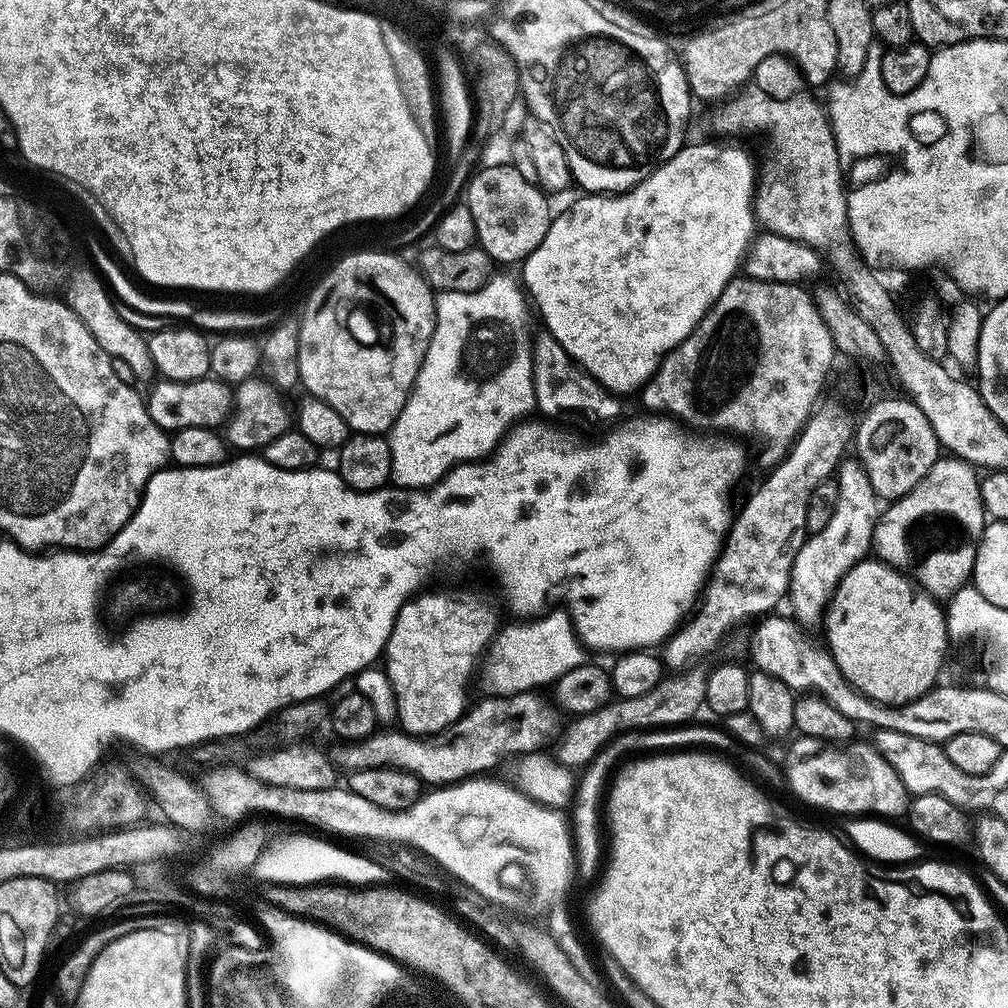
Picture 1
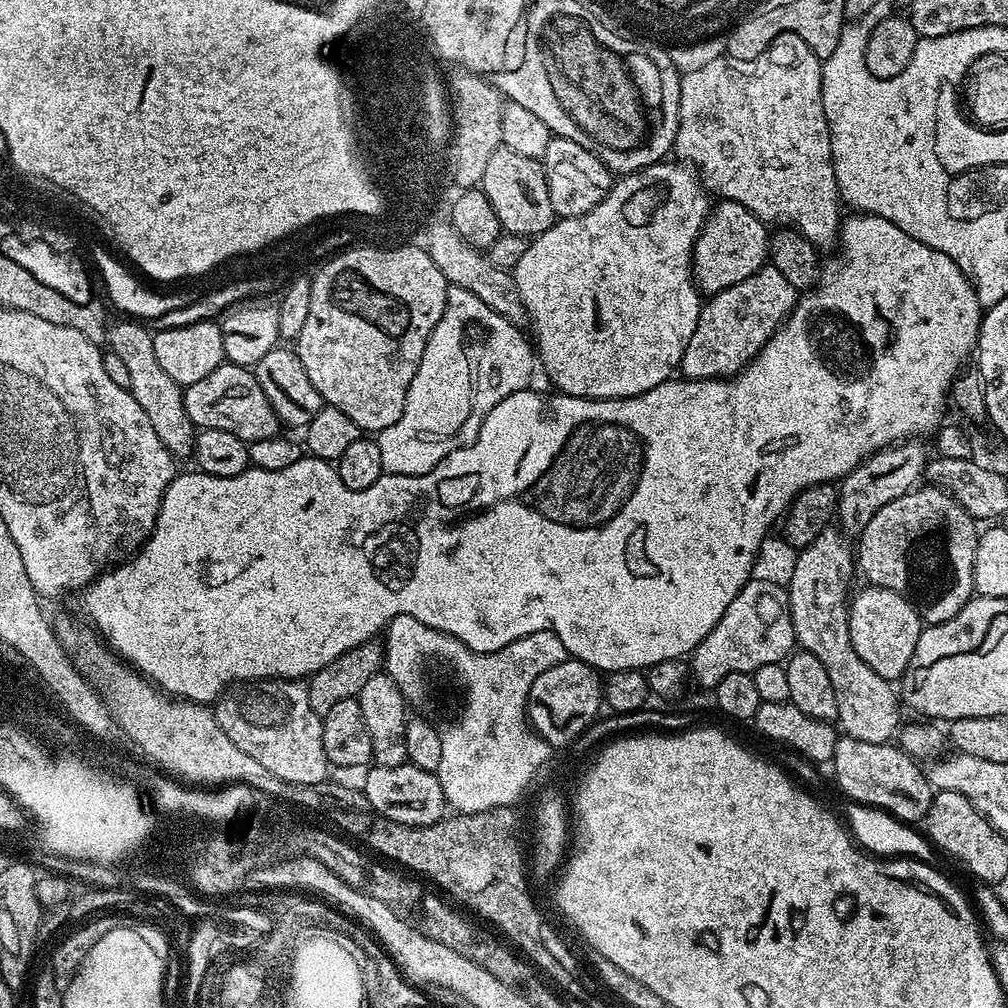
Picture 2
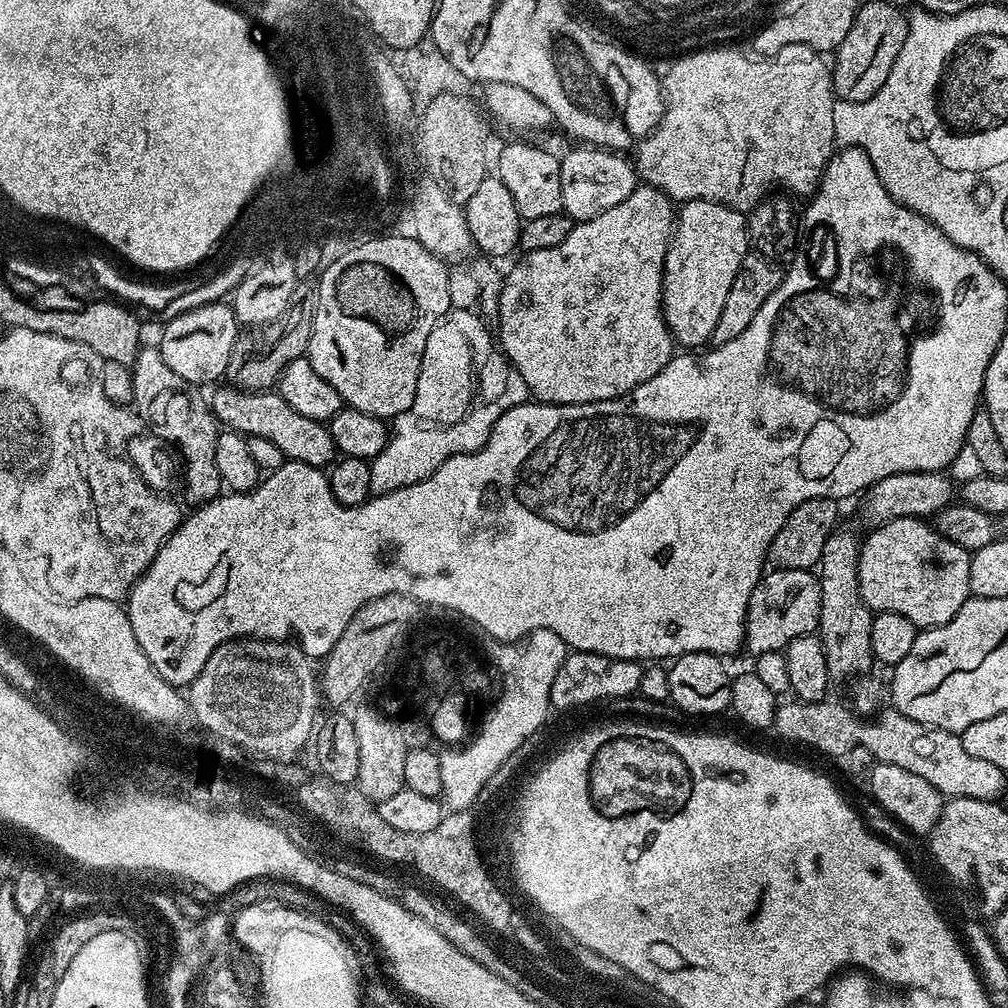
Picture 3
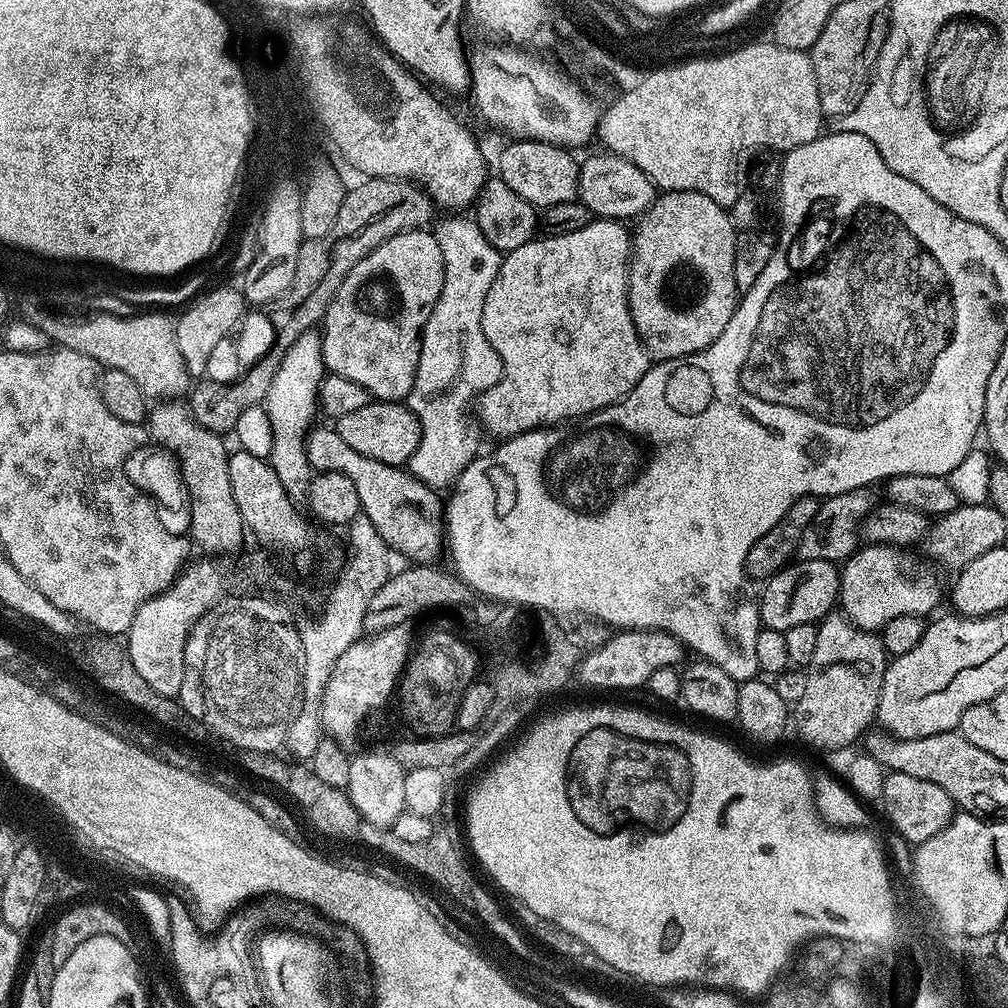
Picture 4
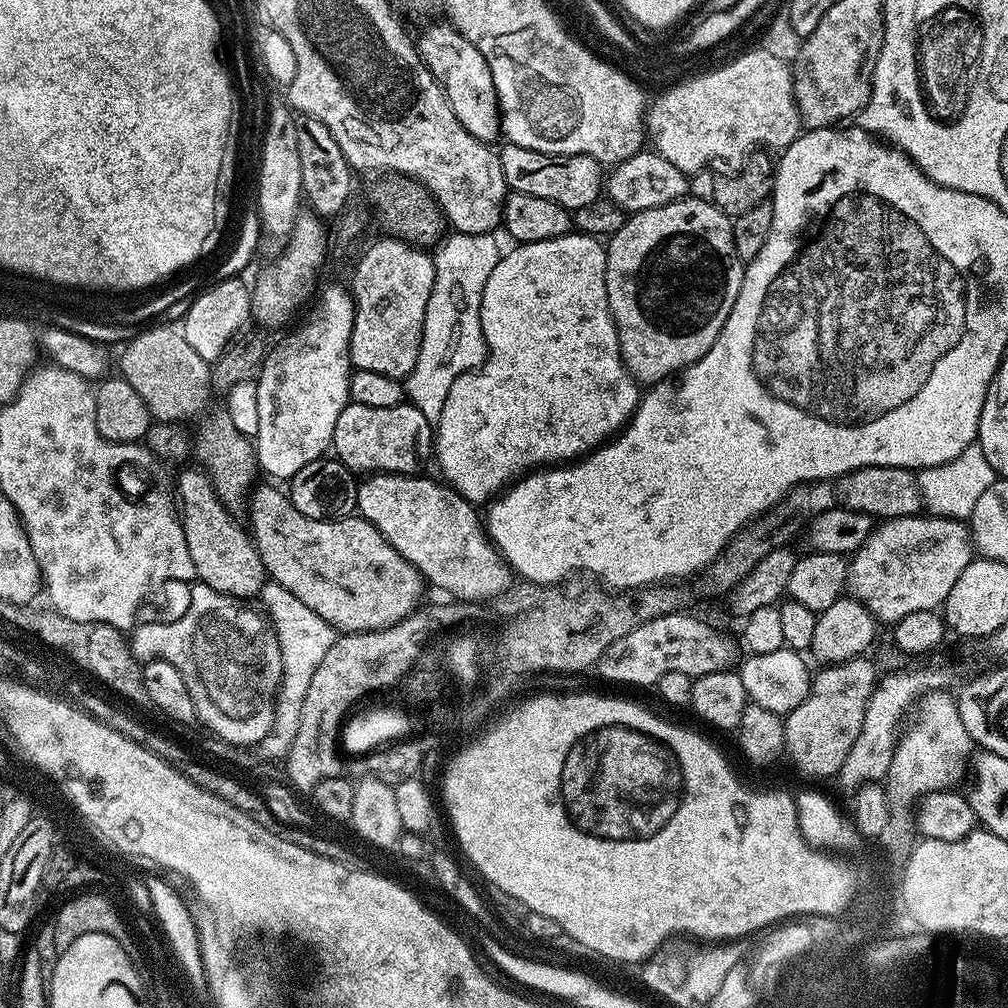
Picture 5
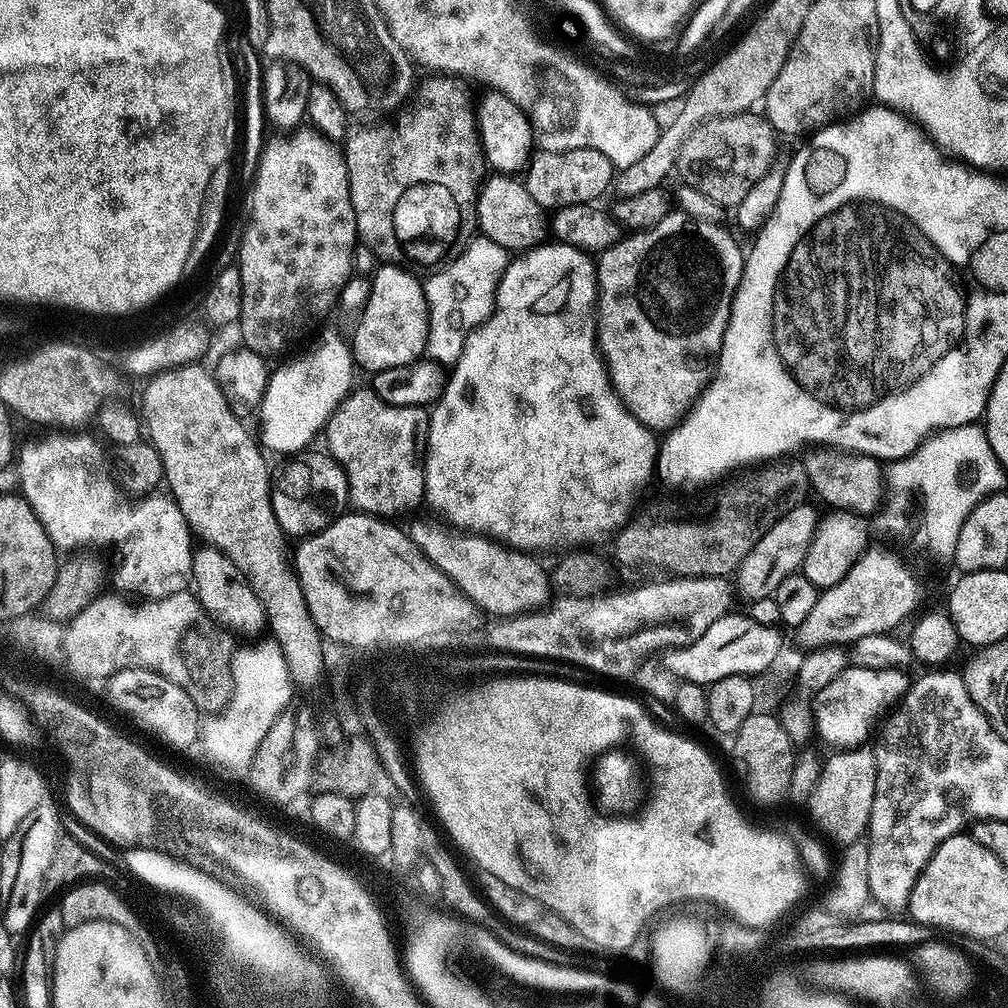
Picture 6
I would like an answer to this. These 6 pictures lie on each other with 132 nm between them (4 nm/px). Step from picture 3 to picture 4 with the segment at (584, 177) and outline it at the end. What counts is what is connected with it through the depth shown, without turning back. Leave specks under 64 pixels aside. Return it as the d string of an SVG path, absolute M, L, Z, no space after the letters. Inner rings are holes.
M603 155L583 157L578 178L578 199L596 218L628 222L631 216L643 216L658 195L656 185L634 162L621 156Z

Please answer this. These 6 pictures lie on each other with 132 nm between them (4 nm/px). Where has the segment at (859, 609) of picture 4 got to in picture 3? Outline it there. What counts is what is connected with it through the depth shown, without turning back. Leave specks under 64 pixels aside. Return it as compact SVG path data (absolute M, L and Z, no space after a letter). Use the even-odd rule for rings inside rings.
M914 516L894 518L890 522L881 524L871 529L869 536L863 537L858 558L858 586L862 594L862 602L873 614L889 612L890 614L902 614L918 630L937 628L958 610L962 610L969 597L964 595L964 576L956 580L956 572L948 572L944 564L944 552L932 552L936 556L936 572L932 572L932 580L920 580L920 584L912 584L912 556L928 556L928 552L912 552L916 544L912 544L912 524Z

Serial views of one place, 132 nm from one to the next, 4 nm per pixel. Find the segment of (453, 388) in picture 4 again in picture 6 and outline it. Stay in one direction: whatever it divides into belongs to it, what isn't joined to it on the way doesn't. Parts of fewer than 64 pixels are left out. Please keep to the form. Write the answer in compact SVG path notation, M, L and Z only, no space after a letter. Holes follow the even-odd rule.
M476 234L469 240L458 258L454 258L443 268L433 271L429 280L423 281L426 302L428 303L428 346L427 359L435 360L441 366L451 366L464 352L466 338L474 329L480 327L492 314L496 291L500 285L502 274L508 268L510 253L508 249L498 246L498 242L490 242L490 238Z

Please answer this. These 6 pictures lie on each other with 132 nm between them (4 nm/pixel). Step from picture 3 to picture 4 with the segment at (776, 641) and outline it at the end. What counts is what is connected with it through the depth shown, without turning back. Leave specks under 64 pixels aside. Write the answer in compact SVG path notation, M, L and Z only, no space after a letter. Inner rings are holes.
M801 560L789 563L781 572L776 572L768 580L763 581L764 593L759 593L760 622L770 630L785 632L790 626L816 624L829 615L837 607L840 594L840 568L831 560Z

